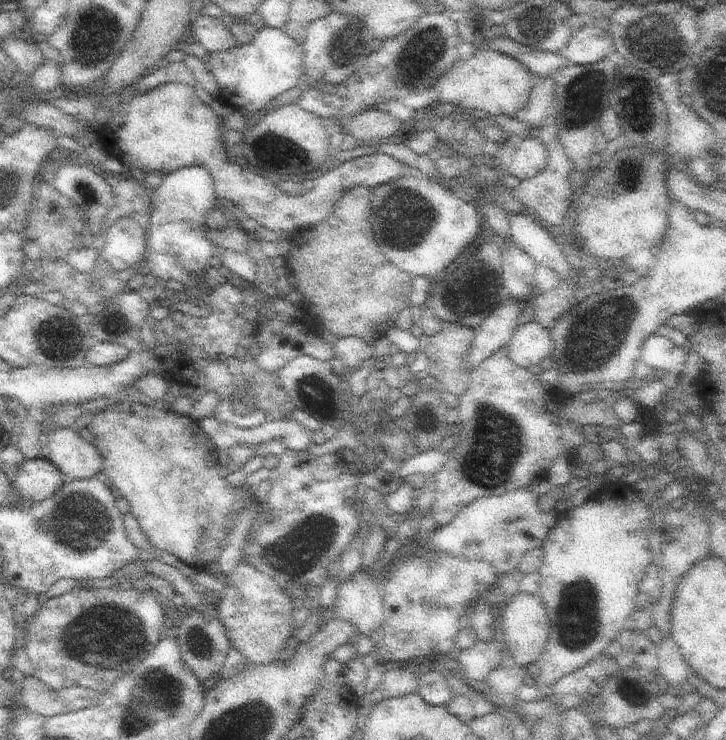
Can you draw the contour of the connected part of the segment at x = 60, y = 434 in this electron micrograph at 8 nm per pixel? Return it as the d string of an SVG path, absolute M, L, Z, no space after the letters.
M75 428L51 430L45 444L45 458L59 470L65 484L89 480L103 468L93 442L85 442Z

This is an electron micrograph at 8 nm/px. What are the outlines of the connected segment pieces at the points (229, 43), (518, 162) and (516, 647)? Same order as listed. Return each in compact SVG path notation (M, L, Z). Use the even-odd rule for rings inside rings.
M201 14L191 26L189 36L193 42L197 42L207 54L221 54L231 48L235 48L235 40L223 20L209 18L207 14Z
M527 138L517 140L515 154L507 166L503 166L503 172L517 178L517 180L529 180L539 174L547 164L547 150L539 138Z
M519 592L505 606L503 616L501 616L501 624L503 624L501 630L505 634L503 644L505 644L511 660L521 668L527 668L529 664L537 664L541 660L541 656L547 648L547 640L549 640L549 620L547 620L545 606L543 606L541 598L527 594L527 592Z

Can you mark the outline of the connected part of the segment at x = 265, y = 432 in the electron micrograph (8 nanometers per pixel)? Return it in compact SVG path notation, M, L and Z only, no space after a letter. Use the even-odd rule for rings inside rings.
M215 416L199 418L197 420L199 428L209 436L209 440L215 444L217 450L229 450L233 446L247 446L247 448L257 448L259 444L267 444L271 440L281 440L287 450L293 452L307 452L309 446L313 446L313 430L289 420L265 420L261 418L257 428L245 430L245 428L235 428L233 424L217 424Z

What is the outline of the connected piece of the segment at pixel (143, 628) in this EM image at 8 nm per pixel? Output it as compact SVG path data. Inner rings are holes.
M105 586L101 590L83 590L75 588L57 598L43 600L35 616L23 626L25 628L25 652L31 664L31 674L41 680L51 690L63 690L81 686L83 690L105 692L117 682L121 676L131 672L145 656L163 640L163 606L157 600L155 592L139 592L135 588L115 588Z

